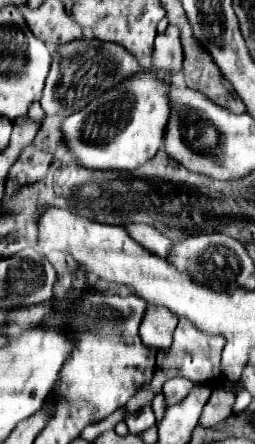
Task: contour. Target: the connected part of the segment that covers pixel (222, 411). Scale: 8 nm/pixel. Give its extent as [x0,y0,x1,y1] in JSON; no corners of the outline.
[199,402,233,428]

